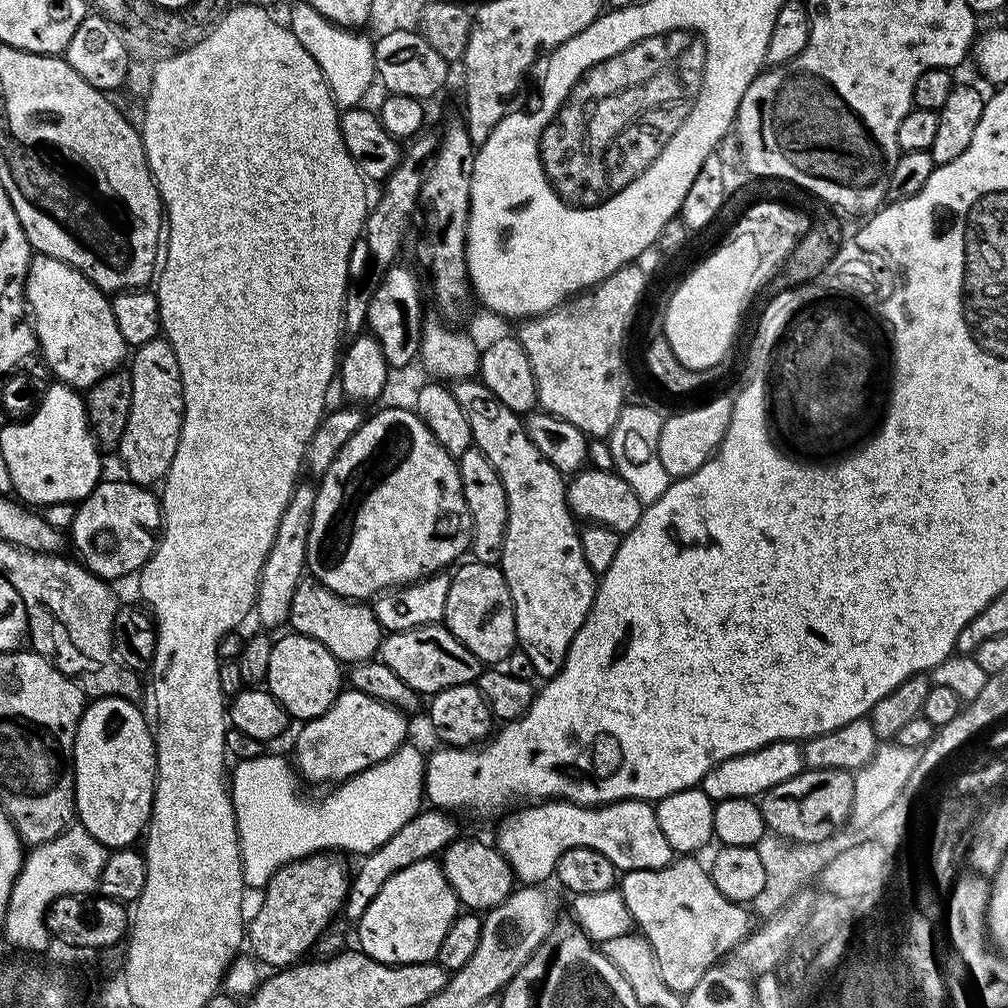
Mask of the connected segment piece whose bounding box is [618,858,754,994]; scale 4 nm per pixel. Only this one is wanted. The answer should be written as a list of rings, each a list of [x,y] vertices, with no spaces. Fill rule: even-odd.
[[[676,858],[665,868],[625,872],[619,877],[618,891],[630,906],[633,925],[653,948],[662,982],[675,993],[694,990],[702,974],[717,967],[754,928],[753,913],[726,899],[714,886],[709,869],[696,858]]]

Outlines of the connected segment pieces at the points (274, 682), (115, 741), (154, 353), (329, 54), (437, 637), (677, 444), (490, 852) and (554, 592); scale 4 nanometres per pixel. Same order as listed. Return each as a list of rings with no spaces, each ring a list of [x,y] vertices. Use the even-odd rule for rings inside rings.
[[[287,634],[277,639],[270,654],[270,670],[266,681],[267,691],[284,708],[289,717],[307,722],[326,714],[330,706],[339,698],[342,685],[342,665],[340,661],[314,638]]]
[[[101,696],[93,699],[85,707],[82,718],[78,722],[78,730],[76,731],[72,767],[76,770],[76,815],[78,817],[78,824],[79,827],[86,829],[105,850],[115,850],[135,845],[137,843],[135,840],[138,839],[137,841],[139,841],[145,835],[148,820],[152,817],[152,793],[156,790],[156,742],[149,721],[148,724],[144,721],[143,714],[135,708],[136,706],[133,701],[126,700],[123,696]]]
[[[157,338],[135,349],[130,356],[130,371],[134,382],[134,398],[130,402],[130,418],[126,422],[126,434],[118,449],[118,457],[124,463],[127,479],[141,486],[156,486],[170,470],[174,454],[178,450],[180,431],[184,421],[184,391],[178,370],[178,358],[170,342]]]
[[[300,2],[292,8],[292,13],[286,17],[286,23],[291,28],[292,33],[298,38],[298,42],[302,42],[306,46],[306,50],[314,58],[314,62],[318,62],[318,66],[324,69],[324,77],[330,86],[332,96],[336,100],[337,105],[341,109],[355,108],[361,103],[360,100],[368,92],[372,80],[377,79],[376,75],[376,50],[373,41],[367,40],[366,37],[360,36],[359,31],[342,28],[338,24],[331,24],[322,14],[318,14],[318,10],[314,10],[314,6],[310,6],[307,2]]]
[[[427,624],[410,630],[387,633],[381,639],[378,653],[380,663],[390,666],[406,686],[418,694],[435,694],[450,686],[476,684],[479,681],[482,665],[450,630],[440,624]]]
[[[716,396],[709,404],[700,404],[697,408],[688,408],[685,412],[676,412],[660,425],[658,438],[658,458],[666,466],[669,477],[679,478],[694,474],[707,460],[716,455],[720,443],[724,440],[726,430],[732,417],[733,397]]]
[[[457,838],[444,849],[442,867],[444,876],[450,882],[457,901],[464,904],[465,909],[476,914],[486,914],[494,906],[506,902],[506,898],[514,891],[514,877],[510,862],[500,853],[495,843],[484,840],[464,840]]]
[[[457,380],[451,389],[454,398],[458,398],[458,406],[462,406],[466,419],[470,421],[473,445],[490,458],[490,466],[498,470],[498,478],[502,478],[502,486],[506,490],[508,521],[498,567],[506,578],[506,586],[510,586],[510,598],[514,602],[517,645],[526,650],[527,656],[533,660],[537,677],[551,678],[564,667],[570,642],[574,642],[574,634],[578,634],[590,614],[598,583],[597,573],[586,566],[586,554],[582,554],[578,520],[568,506],[565,477],[553,464],[546,462],[546,458],[542,458],[542,450],[530,442],[523,419],[503,402],[498,402],[483,380]]]

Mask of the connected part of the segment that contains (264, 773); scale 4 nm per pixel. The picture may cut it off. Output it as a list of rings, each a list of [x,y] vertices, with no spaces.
[[[412,742],[405,743],[393,756],[388,756],[382,762],[378,762],[374,766],[370,766],[366,770],[362,770],[358,774],[354,774],[348,780],[341,780],[339,784],[335,785],[324,797],[319,800],[316,796],[307,796],[306,793],[300,789],[302,785],[301,777],[298,775],[295,767],[291,763],[288,764],[280,756],[271,756],[265,754],[258,758],[250,758],[249,760],[241,760],[235,766],[236,769],[231,769],[230,772],[230,791],[232,793],[232,805],[236,811],[236,826],[242,830],[242,863],[244,865],[244,883],[249,889],[257,888],[263,890],[267,883],[270,882],[271,876],[280,868],[286,866],[288,863],[294,863],[296,860],[305,859],[310,855],[316,853],[331,853],[335,850],[340,854],[347,854],[346,852],[357,852],[357,857],[363,858],[369,852],[378,850],[378,846],[382,846],[382,842],[386,842],[386,838],[390,838],[390,834],[395,834],[396,831],[406,826],[406,822],[410,822],[410,818],[414,818],[422,811],[422,805],[425,803],[426,797],[424,794],[424,765],[426,763],[425,753],[420,753],[418,749],[412,745]]]

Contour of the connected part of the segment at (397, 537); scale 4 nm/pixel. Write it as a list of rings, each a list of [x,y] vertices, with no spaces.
[[[411,407],[384,408],[365,419],[363,426],[356,431],[354,438],[350,438],[350,442],[346,442],[346,446],[342,446],[338,458],[334,458],[330,470],[325,472],[319,481],[314,502],[314,522],[310,526],[308,539],[306,568],[311,579],[326,586],[334,594],[345,596],[347,600],[368,602],[390,588],[403,588],[406,584],[415,584],[417,580],[424,580],[428,576],[435,576],[437,572],[451,569],[461,559],[459,556],[463,552],[467,553],[471,546],[472,515],[462,494],[462,482],[456,469],[456,460],[436,441],[434,434],[430,434],[426,422],[422,422],[422,418],[417,416]]]

